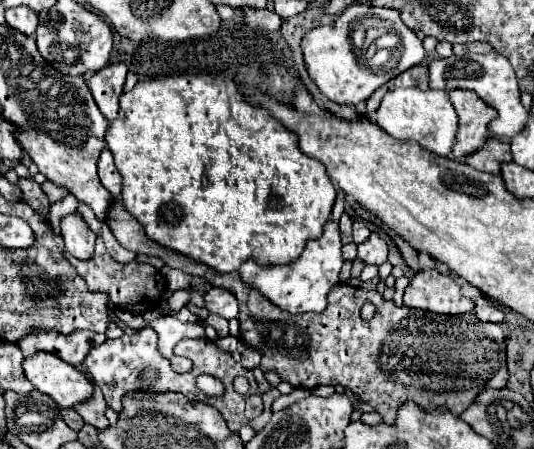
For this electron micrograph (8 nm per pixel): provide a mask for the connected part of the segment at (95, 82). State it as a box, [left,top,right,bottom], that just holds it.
[87,62,127,122]

